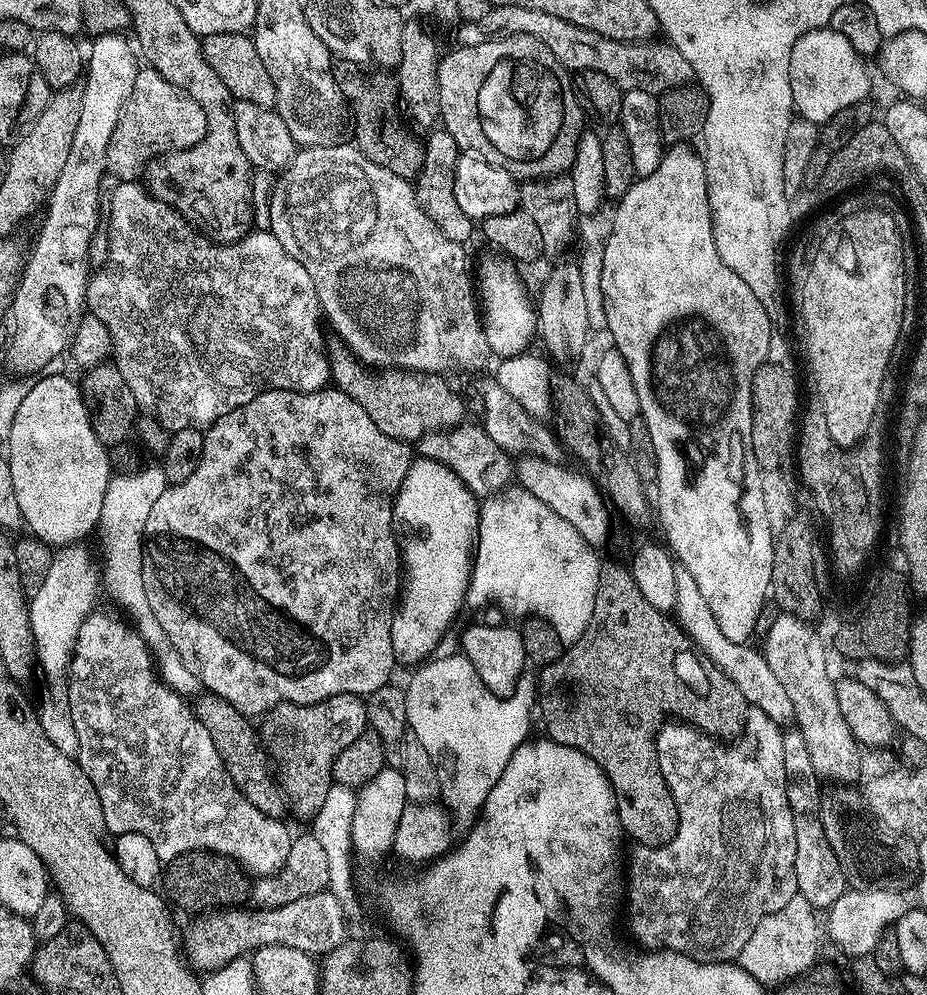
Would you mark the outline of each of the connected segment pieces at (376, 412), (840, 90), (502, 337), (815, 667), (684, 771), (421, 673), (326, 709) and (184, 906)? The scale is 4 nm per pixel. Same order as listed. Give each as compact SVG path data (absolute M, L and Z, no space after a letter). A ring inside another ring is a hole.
M343 355L332 360L331 379L335 387L350 398L357 400L362 406L362 410L366 410L366 414L370 414L371 420L374 421L374 426L378 426L378 430L382 430L382 434L386 434L395 440L419 442L424 436L456 430L465 423L464 400L444 381L447 379L443 375L418 373L411 370L388 370L381 375L383 376L382 378L374 380L370 376L372 374L358 360L351 355Z
M831 27L815 28L802 34L790 54L792 107L798 113L799 119L823 126L840 111L846 111L860 101L867 101L870 94L868 68L864 65L864 59L846 37L836 33Z
M494 264L478 274L478 304L481 309L481 324L489 353L497 359L523 355L531 338L535 337L536 313L532 302L529 302L526 292L512 272L511 265Z
M781 614L774 626L763 633L762 653L793 703L794 722L806 742L806 750L810 750L816 775L834 782L856 782L860 776L862 745L850 734L846 718L842 718L834 676L828 673L830 654L824 649L820 632L812 627L809 621L796 615ZM784 636L796 636L796 640L784 640Z
M752 708L744 714L743 729L731 742L709 735L705 731L687 722L678 724L665 723L656 733L656 757L662 770L662 778L674 798L676 807L676 832L665 844L656 848L633 847L632 857L626 860L626 896L628 892L628 932L637 940L644 950L663 950L665 953L676 953L688 956L700 964L727 964L735 961L742 954L742 946L750 942L750 934L754 934L758 922L766 918L766 914L774 914L774 910L782 910L790 898L799 893L798 878L794 870L796 843L794 842L794 818L790 810L790 802L780 802L776 798L776 764L772 764L770 750L770 722L762 722L762 710Z
M455 654L456 656L444 656L441 660L437 658L429 659L427 662L421 663L415 669L416 672L409 678L408 684L404 688L404 697L406 698L406 718L408 719L408 727L411 735L422 746L422 750L426 750L426 754L430 756L430 762L434 762L436 767L436 777L438 778L438 786L440 787L439 799L444 800L443 807L450 813L450 820L453 825L456 824L461 830L467 830L476 823L476 817L479 816L481 808L484 807L486 798L490 794L490 790L494 790L494 782L498 782L498 778L502 778L502 770L506 770L506 762L510 762L510 758L514 754L514 750L518 750L520 744L525 743L529 739L528 733L528 715L533 715L534 708L534 692L525 686L517 687L516 691L507 698L501 698L491 692L490 689L482 682L482 678L478 678L478 674L474 670L474 666L467 660L463 654Z
M334 694L313 704L279 704L264 713L258 724L260 742L268 751L293 813L307 818L316 815L334 784L332 767L338 754L367 728L367 703L354 694Z
M206 848L184 850L173 856L176 857L169 864L167 861L163 869L162 885L167 899L173 905L176 903L182 911L204 912L207 908L232 910L249 903L254 880L234 858L223 856L220 852L209 852Z

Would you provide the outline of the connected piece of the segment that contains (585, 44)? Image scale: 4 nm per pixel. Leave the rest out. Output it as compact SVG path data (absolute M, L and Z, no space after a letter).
M492 6L475 28L477 37L480 38L495 38L515 32L530 34L538 38L538 42L546 45L550 54L554 54L554 58L565 70L571 70L573 73L598 70L598 74L614 78L616 85L625 90L646 90L653 94L663 94L675 88L691 85L694 80L690 62L686 62L680 51L667 42L623 44L602 34L594 34L594 30L574 26L562 18L554 18L554 14L542 14L538 10Z

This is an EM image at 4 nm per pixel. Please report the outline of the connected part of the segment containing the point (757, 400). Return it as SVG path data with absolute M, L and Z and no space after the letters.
M765 363L754 374L752 383L752 445L754 458L765 468L777 468L788 458L791 422L802 408L802 384L788 364Z

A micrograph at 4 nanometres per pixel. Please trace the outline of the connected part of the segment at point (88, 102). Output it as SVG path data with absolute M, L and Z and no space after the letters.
M120 34L97 36L91 41L92 53L89 51L86 56L78 130L74 130L74 142L70 142L66 166L62 166L62 174L46 201L44 221L36 232L36 241L29 252L27 249L6 313L8 332L12 335L12 360L20 368L44 368L63 352L65 355L80 331L80 319L86 314L90 279L88 247L96 236L96 227L102 224L100 183L106 177L108 147L114 126L118 126L120 112L134 90L138 71L137 53L124 39Z

